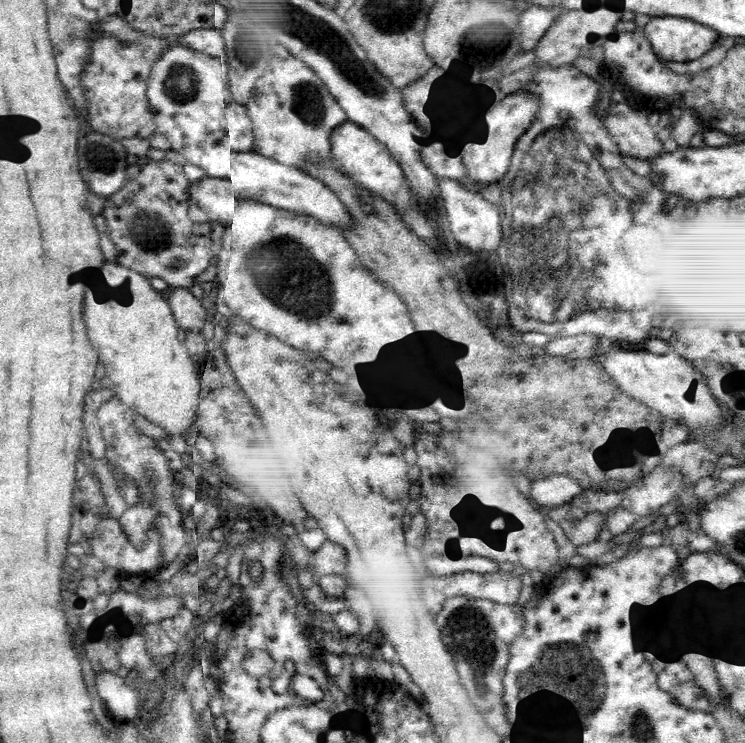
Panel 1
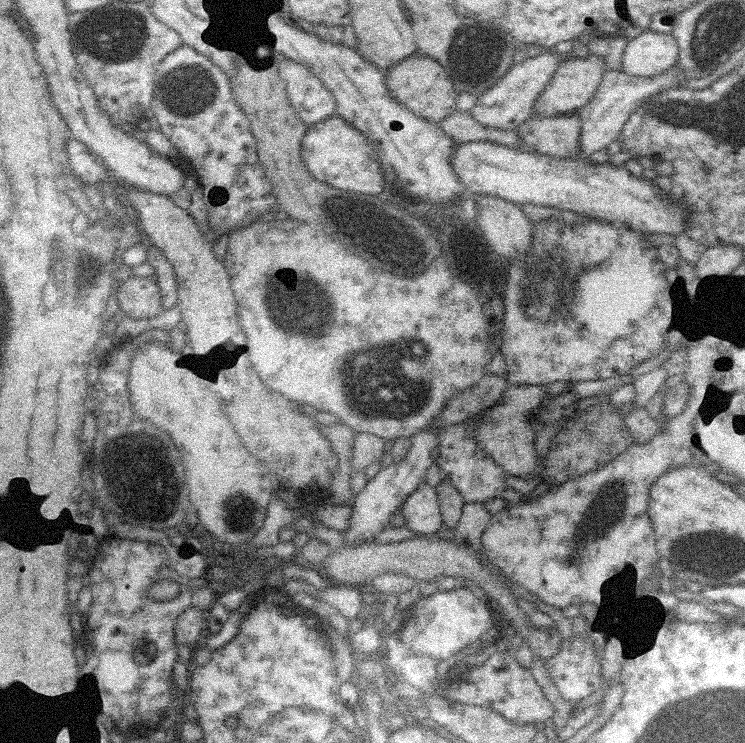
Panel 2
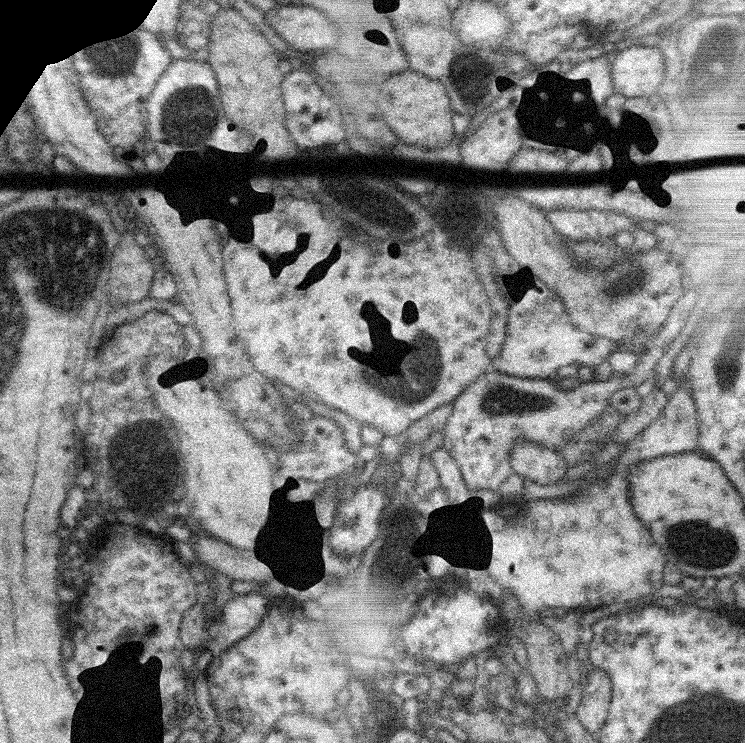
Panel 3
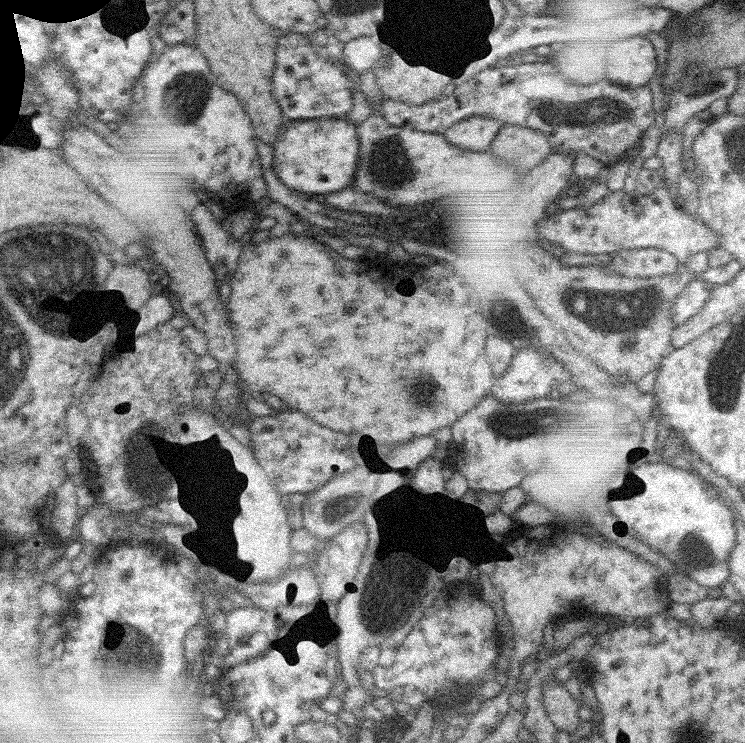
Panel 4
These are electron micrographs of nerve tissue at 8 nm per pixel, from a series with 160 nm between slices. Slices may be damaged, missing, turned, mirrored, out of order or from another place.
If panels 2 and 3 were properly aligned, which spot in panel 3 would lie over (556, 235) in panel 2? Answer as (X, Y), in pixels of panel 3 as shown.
(555, 210)

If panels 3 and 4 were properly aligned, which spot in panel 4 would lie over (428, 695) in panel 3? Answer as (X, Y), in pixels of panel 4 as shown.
(428, 699)

